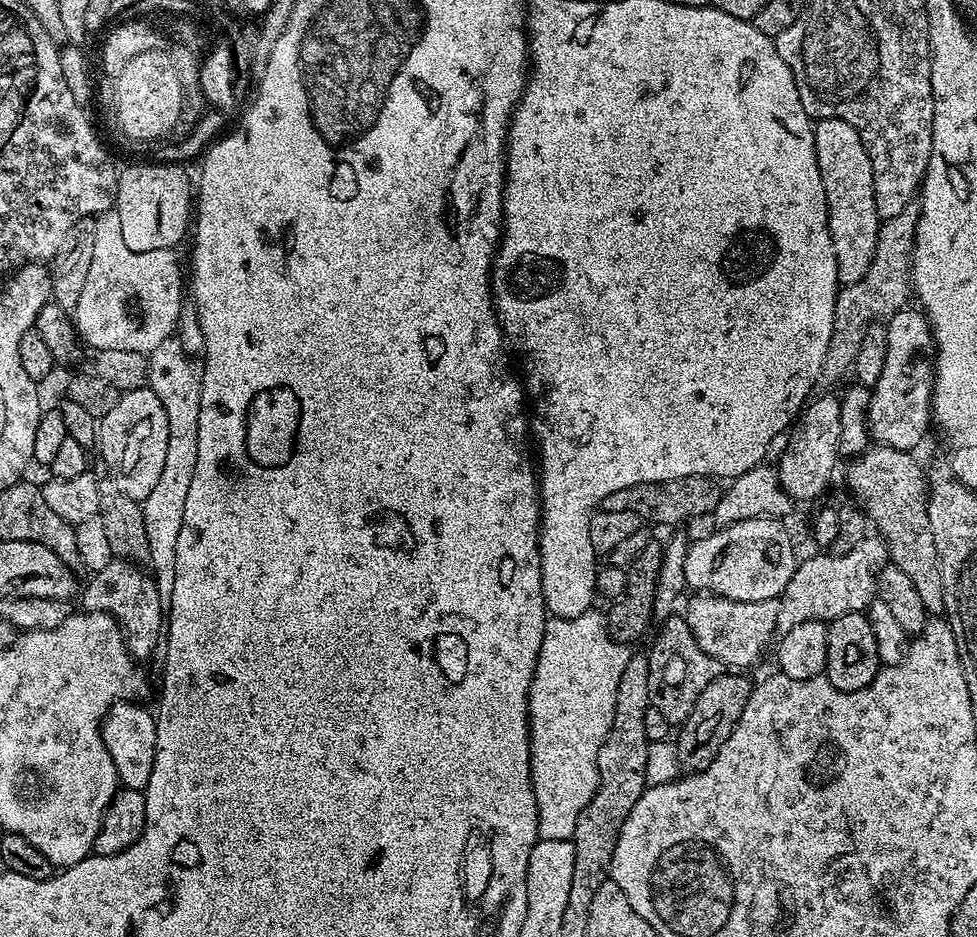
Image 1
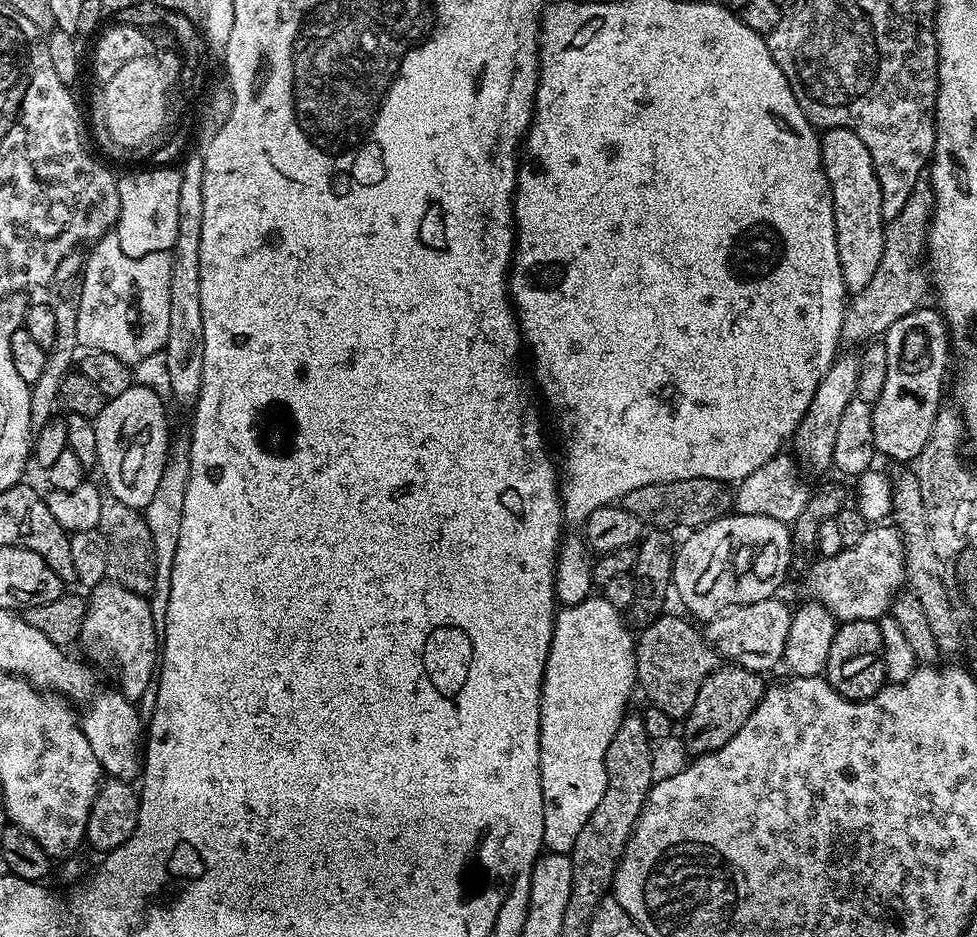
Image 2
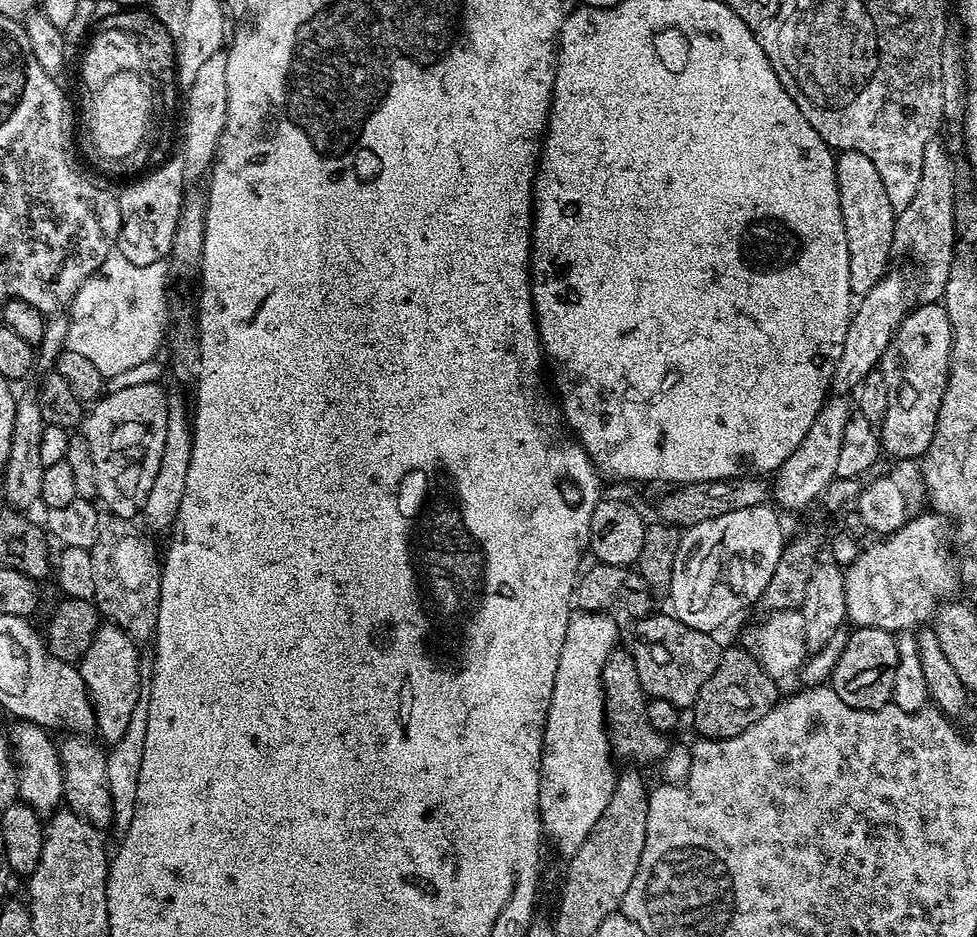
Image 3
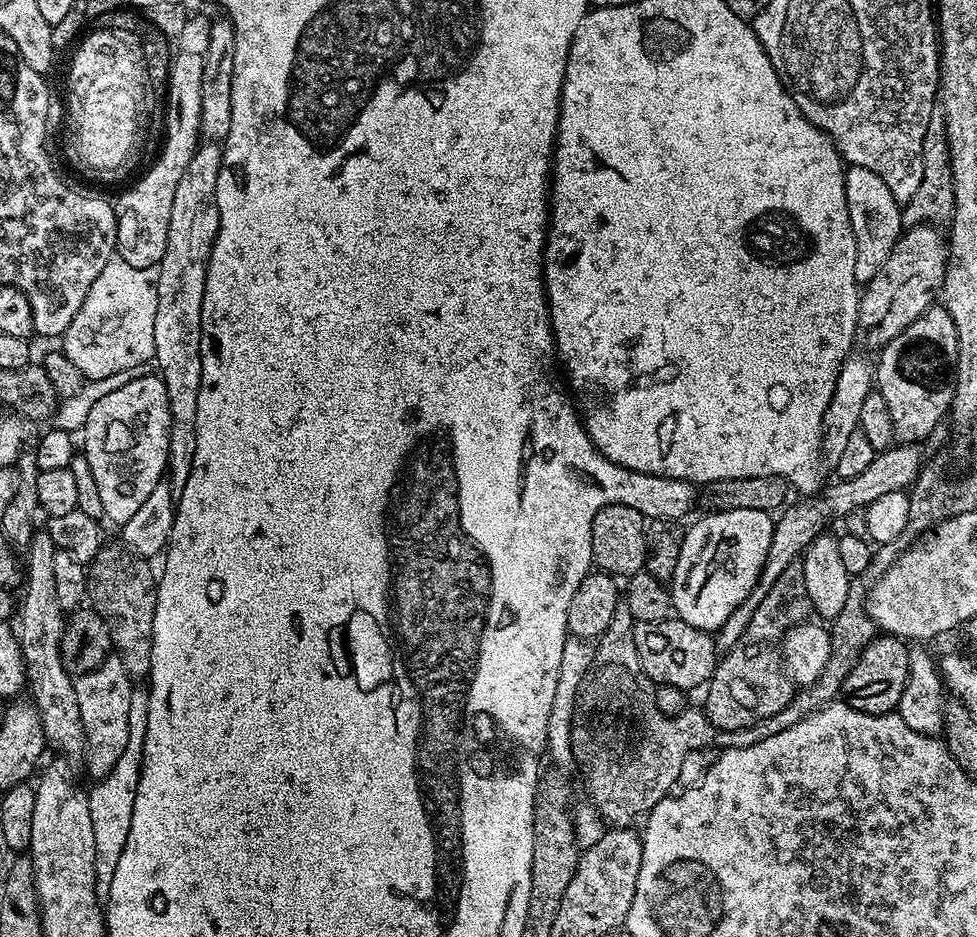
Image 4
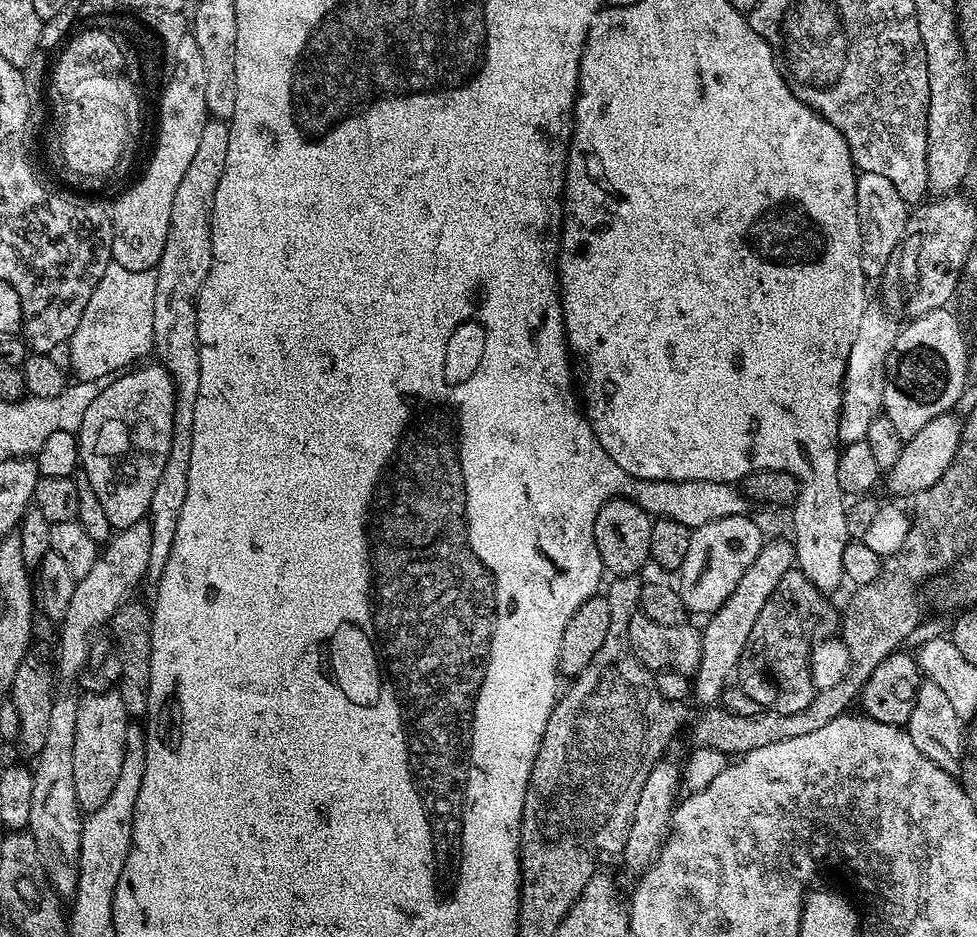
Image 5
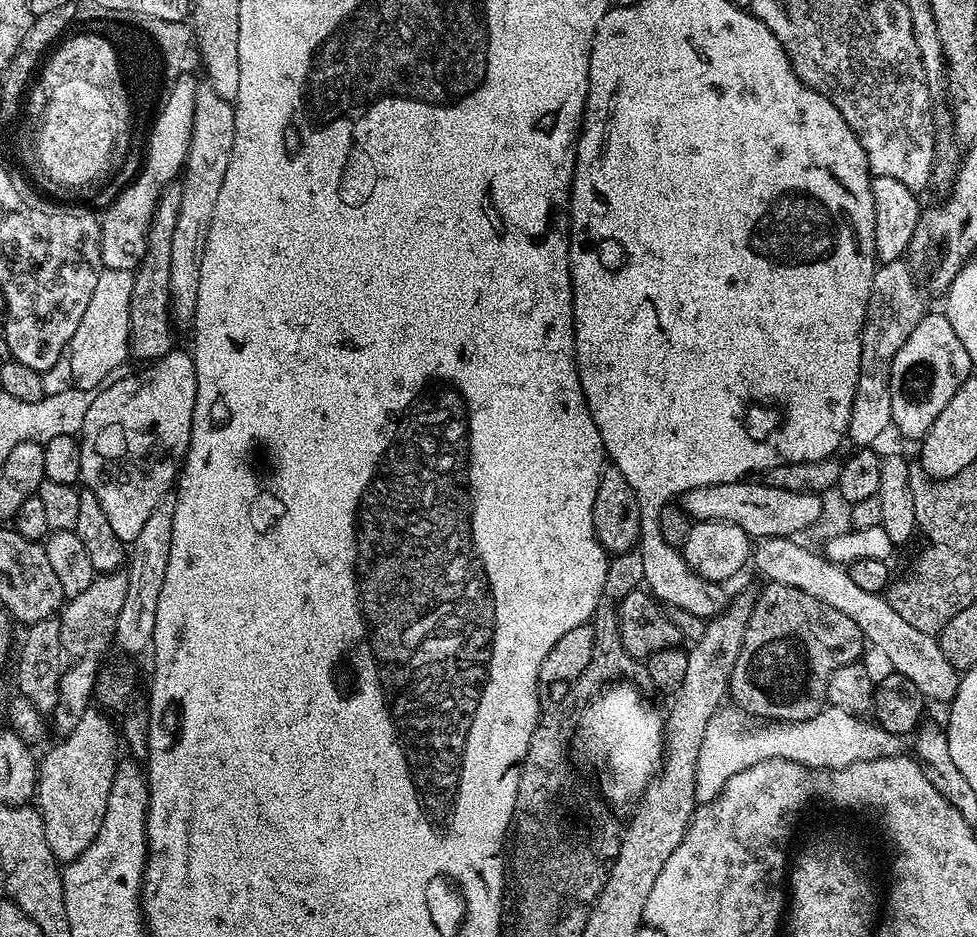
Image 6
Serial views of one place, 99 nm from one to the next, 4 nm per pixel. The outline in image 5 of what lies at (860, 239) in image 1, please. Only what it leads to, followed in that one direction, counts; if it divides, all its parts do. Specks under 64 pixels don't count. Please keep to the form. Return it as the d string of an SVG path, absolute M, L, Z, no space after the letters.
M860 172L856 178L858 194L858 222L862 230L862 270L869 281L883 277L887 273L892 257L896 255L906 230L910 215L910 205L894 190L887 178L878 174Z

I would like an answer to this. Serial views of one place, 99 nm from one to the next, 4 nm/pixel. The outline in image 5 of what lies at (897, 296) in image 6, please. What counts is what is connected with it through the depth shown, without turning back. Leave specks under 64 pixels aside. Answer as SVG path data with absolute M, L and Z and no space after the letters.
M872 303L865 307L862 322L858 322L858 334L854 334L854 346L850 346L850 358L846 362L844 393L838 422L841 445L864 440L870 422L874 422L874 418L881 415L884 406L888 355L892 353L898 331L895 318L888 316L889 309L884 308L879 308L878 305Z

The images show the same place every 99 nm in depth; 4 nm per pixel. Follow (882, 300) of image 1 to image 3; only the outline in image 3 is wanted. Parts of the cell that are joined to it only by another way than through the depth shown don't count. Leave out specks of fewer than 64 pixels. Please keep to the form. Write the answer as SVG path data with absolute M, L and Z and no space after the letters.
M937 138L926 142L926 151L922 153L922 178L918 182L918 190L914 193L914 199L910 206L896 214L894 222L894 238L892 239L893 249L899 252L912 252L916 264L920 267L920 289L915 289L914 296L920 304L934 304L943 301L946 290L946 278L950 278L952 262L958 255L958 229L956 226L956 168L944 149L943 139Z

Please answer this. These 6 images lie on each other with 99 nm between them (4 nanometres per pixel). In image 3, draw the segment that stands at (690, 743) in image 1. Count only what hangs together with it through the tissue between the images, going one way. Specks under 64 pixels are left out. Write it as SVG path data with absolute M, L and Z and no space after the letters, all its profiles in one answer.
M747 647L723 649L718 670L706 678L706 686L698 690L696 703L690 709L692 724L705 740L725 740L750 730L758 718L770 714L778 699L777 681L762 667Z

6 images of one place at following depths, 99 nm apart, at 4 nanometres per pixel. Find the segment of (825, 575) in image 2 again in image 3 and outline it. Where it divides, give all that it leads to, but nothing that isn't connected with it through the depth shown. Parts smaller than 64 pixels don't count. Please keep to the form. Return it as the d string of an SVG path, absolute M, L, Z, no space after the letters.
M931 510L925 512L925 516L906 519L896 532L877 539L877 544L861 547L851 564L843 569L848 620L854 622L856 628L881 628L893 634L919 629L927 625L941 603L953 595L951 592L956 584L958 586L958 568L948 557L948 544L944 541L945 521Z

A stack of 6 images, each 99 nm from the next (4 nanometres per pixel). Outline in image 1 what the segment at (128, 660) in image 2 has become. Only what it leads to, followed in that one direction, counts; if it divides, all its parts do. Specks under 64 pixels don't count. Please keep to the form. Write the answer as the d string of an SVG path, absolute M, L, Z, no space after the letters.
M113 558L110 563L100 572L91 573L88 585L83 585L82 596L84 592L83 607L90 612L108 612L116 621L119 622L121 628L124 629L124 638L128 642L128 650L132 653L137 661L143 662L148 655L156 648L156 643L161 643L162 633L166 628L166 613L162 610L162 602L158 602L158 586L156 581L152 579L147 571L144 572L131 559Z

